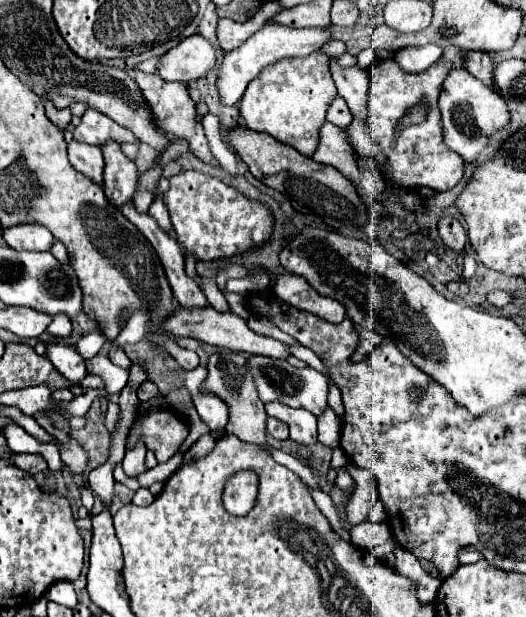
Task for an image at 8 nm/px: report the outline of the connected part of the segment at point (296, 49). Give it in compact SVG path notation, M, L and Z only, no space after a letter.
M263 25L257 33L253 33L243 45L233 49L231 53L225 53L221 71L219 71L219 81L217 89L221 95L221 101L225 105L235 105L243 97L247 85L271 63L277 63L281 59L289 57L303 57L313 51L319 51L319 47L329 41L329 29L293 29L285 25Z

